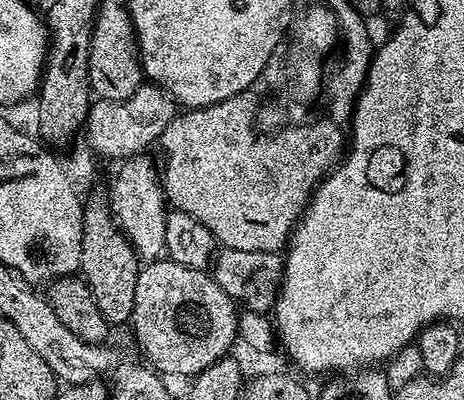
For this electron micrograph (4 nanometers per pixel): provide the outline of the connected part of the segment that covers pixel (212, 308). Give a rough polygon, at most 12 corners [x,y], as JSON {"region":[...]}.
{"region":[[141,266],[131,327],[161,376],[231,352],[238,307],[207,270]]}

